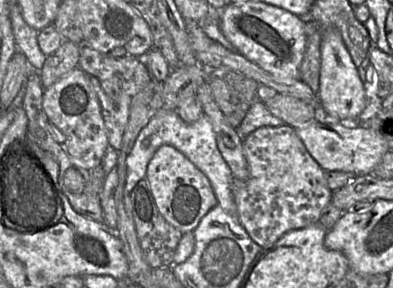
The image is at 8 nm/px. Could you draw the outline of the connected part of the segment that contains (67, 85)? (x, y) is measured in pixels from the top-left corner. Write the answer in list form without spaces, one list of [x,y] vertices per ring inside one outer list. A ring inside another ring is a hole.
[[[77,67],[45,89],[42,96],[42,109],[50,124],[57,129],[56,133],[53,133],[55,140],[70,156],[72,163],[87,170],[101,165],[109,144],[98,97],[90,83],[90,77],[84,71]]]

